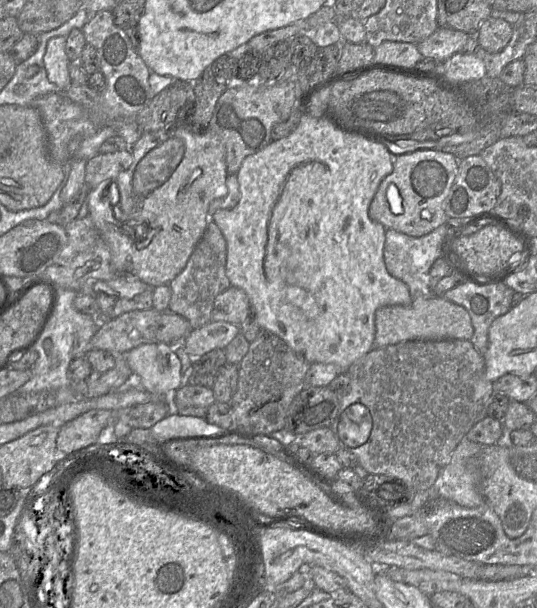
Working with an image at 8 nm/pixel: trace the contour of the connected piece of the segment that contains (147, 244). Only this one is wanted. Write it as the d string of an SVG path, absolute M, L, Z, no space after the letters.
M176 125L143 133L130 150L133 161L127 170L91 188L87 197L89 216L109 248L116 273L134 275L151 288L168 285L185 268L203 237L210 203L227 195L225 147L220 137L208 128L192 131Z

